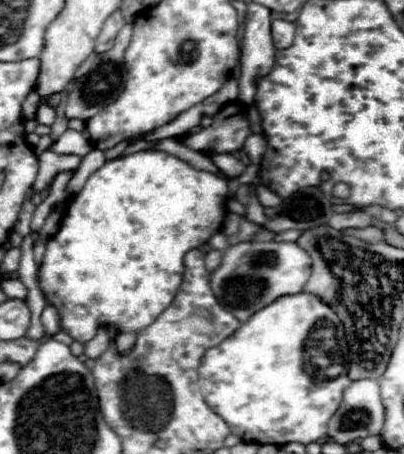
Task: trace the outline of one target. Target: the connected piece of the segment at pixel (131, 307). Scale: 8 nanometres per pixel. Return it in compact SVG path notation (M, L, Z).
M161 151L123 155L97 169L65 209L59 231L47 243L39 271L39 287L47 303L59 309L63 331L75 341L87 343L95 337L99 325L113 325L121 331L117 335L119 351L131 349L137 333L171 305L183 279L185 253L207 243L223 225L225 213L221 207L225 207L225 193L227 179L197 171L189 163Z

